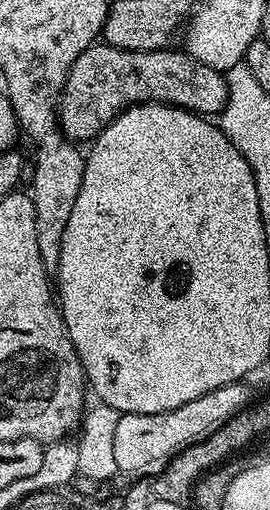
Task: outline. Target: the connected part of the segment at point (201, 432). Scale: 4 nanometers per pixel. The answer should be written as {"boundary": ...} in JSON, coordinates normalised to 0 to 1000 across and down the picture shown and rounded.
{"boundary":[[[885,747],[793,761],[793,769],[763,769],[763,776],[733,776],[733,784],[704,784],[704,792],[674,792],[674,800],[644,800],[630,808],[444,814],[422,853],[426,908],[441,927],[463,929],[474,941],[552,937],[600,925],[600,918],[615,918],[659,886],[704,878],[704,871],[733,871],[733,863],[793,855],[837,824],[937,786],[930,769],[904,755],[900,747]]]}

